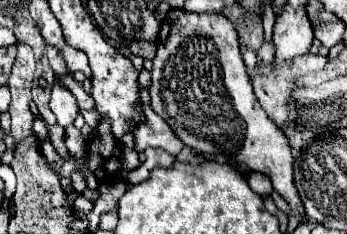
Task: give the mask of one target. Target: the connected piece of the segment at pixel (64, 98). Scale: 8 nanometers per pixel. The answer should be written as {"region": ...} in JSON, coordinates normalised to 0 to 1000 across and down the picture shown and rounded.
{"region":[[[167,342],[150,376],[150,419],[144,419],[144,470],[161,487],[167,530],[179,547],[207,538],[213,504],[231,487],[225,470],[225,436],[213,419],[213,402]]]}

